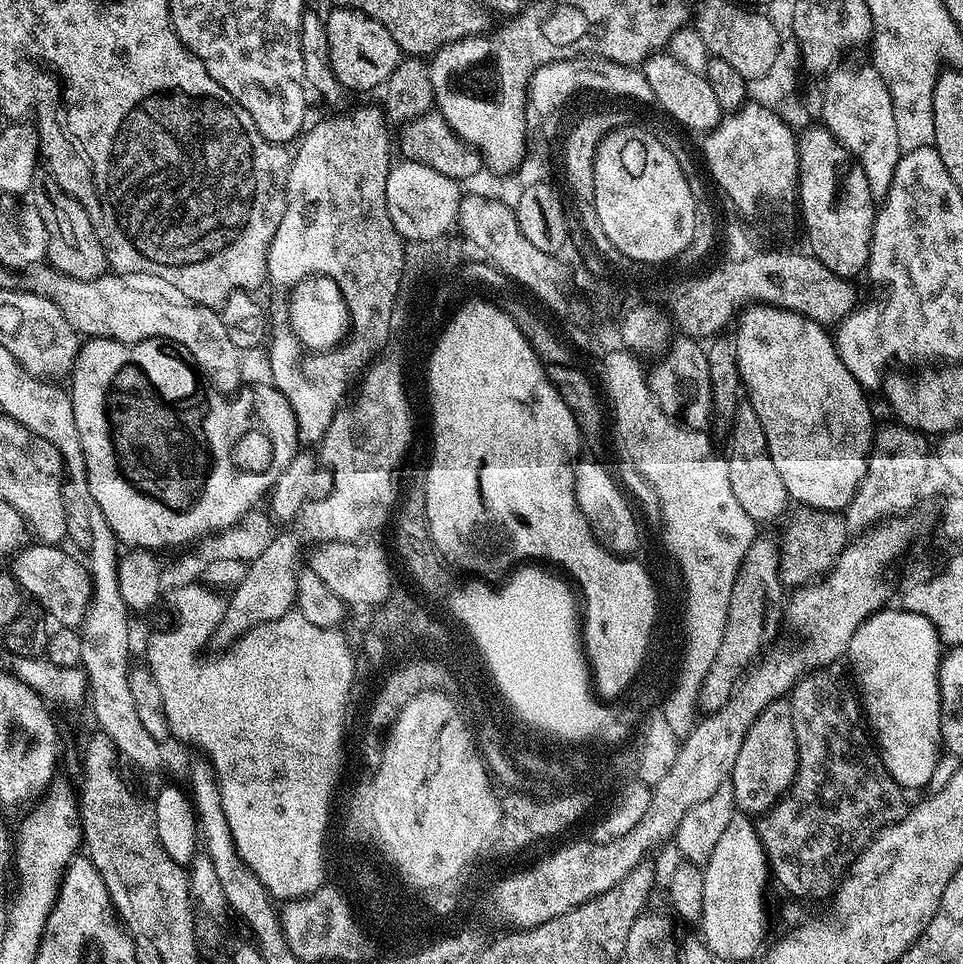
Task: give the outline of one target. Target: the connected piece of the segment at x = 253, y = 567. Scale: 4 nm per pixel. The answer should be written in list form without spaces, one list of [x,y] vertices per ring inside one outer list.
[[[273,535],[269,546],[256,560],[249,563],[245,570],[245,578],[237,584],[232,593],[232,602],[227,603],[222,614],[219,635],[239,638],[260,624],[274,622],[278,618],[289,615],[298,600],[298,589],[301,577],[296,577],[296,567],[300,560],[296,557],[296,548],[288,536]]]

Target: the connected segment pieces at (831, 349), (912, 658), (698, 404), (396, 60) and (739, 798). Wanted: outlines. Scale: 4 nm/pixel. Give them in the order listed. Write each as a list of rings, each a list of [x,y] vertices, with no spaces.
[[[749,306],[739,313],[739,320],[734,339],[743,391],[754,414],[758,414],[758,422],[762,422],[762,430],[766,430],[770,458],[774,458],[789,497],[806,508],[840,512],[860,491],[874,447],[872,408],[864,397],[866,389],[846,370],[825,325],[797,312],[767,306]]]
[[[881,610],[868,617],[858,628],[850,646],[846,660],[852,663],[851,675],[858,689],[858,699],[862,705],[863,715],[874,733],[880,756],[888,773],[901,788],[923,789],[930,782],[937,762],[942,755],[940,738],[940,664],[942,661],[942,641],[935,626],[922,614],[897,610]]]
[[[680,334],[671,341],[670,347],[660,358],[661,360],[653,366],[652,372],[650,368],[648,376],[648,384],[652,388],[652,393],[656,395],[658,406],[686,428],[707,429],[709,427],[707,424],[714,420],[714,413],[710,366],[705,345],[699,339]]]
[[[336,8],[326,16],[328,37],[330,38],[330,62],[334,74],[346,90],[368,92],[371,88],[379,89],[388,83],[390,74],[402,61],[398,42],[390,38],[390,30],[382,22],[374,22],[366,14],[353,8]]]
[[[781,698],[760,712],[744,735],[728,783],[735,807],[748,816],[764,815],[788,791],[796,770],[797,739],[794,738],[792,706]]]

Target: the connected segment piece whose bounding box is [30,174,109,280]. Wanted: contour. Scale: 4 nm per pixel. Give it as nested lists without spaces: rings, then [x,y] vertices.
[[[37,175],[32,183],[31,207],[46,222],[48,235],[47,263],[60,271],[63,276],[75,280],[97,280],[109,271],[108,259],[102,250],[102,242],[86,214],[86,210],[73,196],[66,194],[53,176]]]

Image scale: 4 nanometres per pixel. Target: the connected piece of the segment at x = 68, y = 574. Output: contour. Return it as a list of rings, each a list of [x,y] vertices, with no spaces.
[[[37,543],[27,545],[14,557],[10,565],[12,576],[25,593],[32,597],[56,620],[61,627],[79,627],[92,596],[89,569],[59,545]]]

